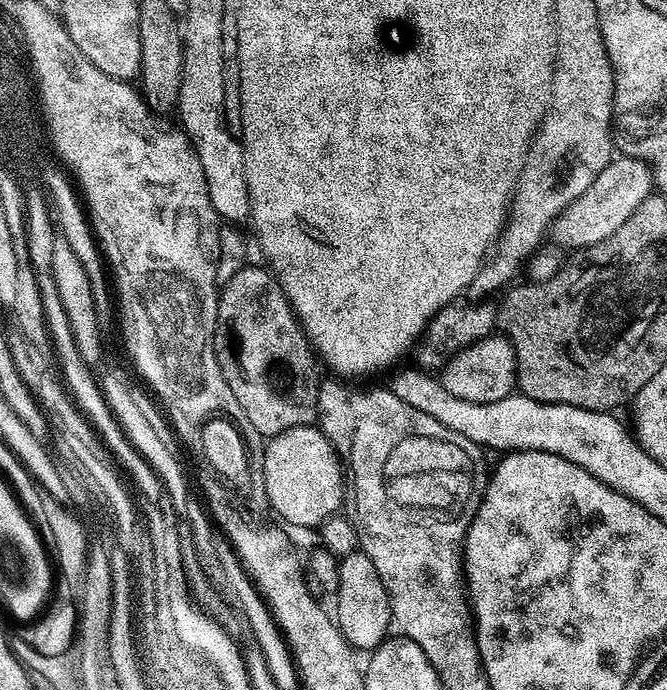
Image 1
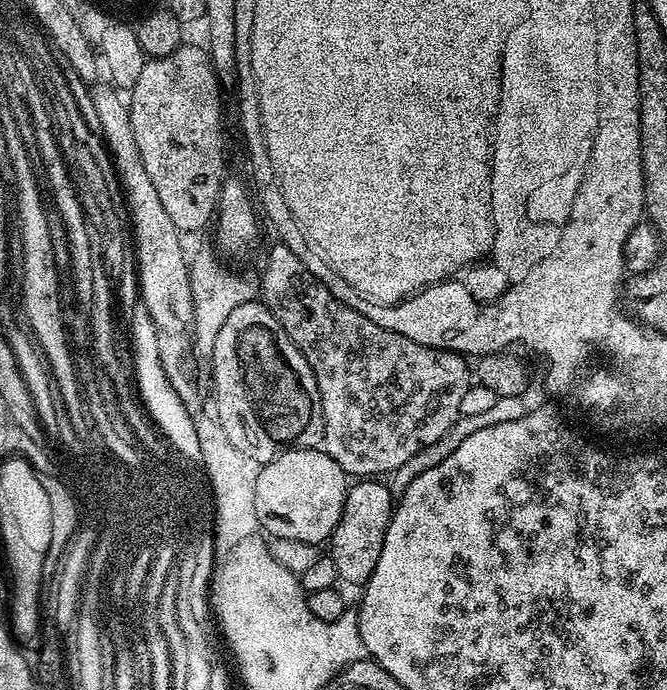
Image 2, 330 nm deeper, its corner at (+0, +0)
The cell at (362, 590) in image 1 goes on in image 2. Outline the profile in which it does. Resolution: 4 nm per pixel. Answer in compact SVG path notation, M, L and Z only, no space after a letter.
M360 478L349 487L348 496L344 499L344 513L330 537L330 555L341 581L357 586L368 583L374 574L374 566L378 566L378 554L382 554L382 542L393 511L394 499L386 484L379 479Z

